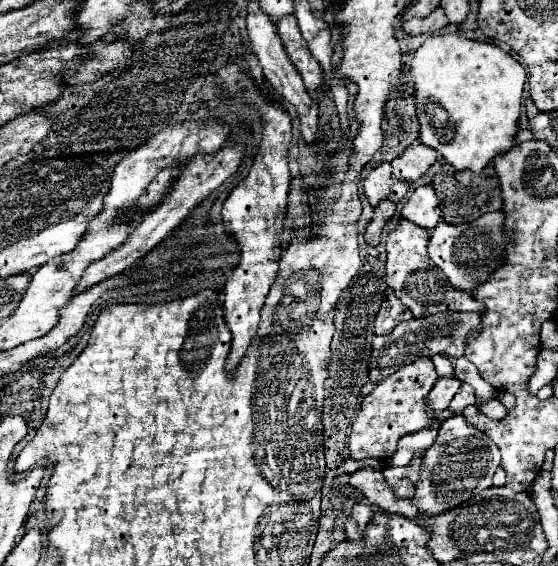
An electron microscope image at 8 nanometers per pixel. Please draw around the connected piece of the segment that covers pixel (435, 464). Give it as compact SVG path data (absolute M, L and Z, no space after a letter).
M455 415L447 419L441 425L435 443L423 455L421 477L415 483L413 505L419 511L421 523L425 525L429 517L443 515L445 511L463 505L479 491L491 487L491 479L499 463L501 457L497 445L489 437L485 437L485 433L469 427L463 415Z

